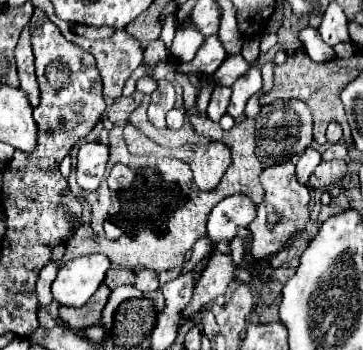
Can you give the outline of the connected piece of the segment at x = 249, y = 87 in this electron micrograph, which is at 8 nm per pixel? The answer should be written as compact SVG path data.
M251 66L247 70L247 74L243 74L235 84L233 84L233 96L231 96L231 104L227 114L233 118L243 116L245 104L247 100L257 94L261 90L261 68L259 66Z

